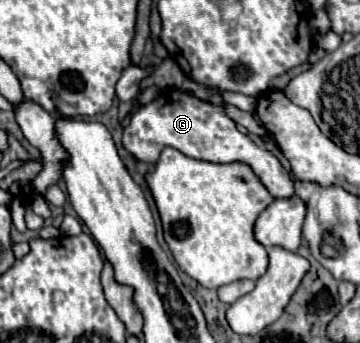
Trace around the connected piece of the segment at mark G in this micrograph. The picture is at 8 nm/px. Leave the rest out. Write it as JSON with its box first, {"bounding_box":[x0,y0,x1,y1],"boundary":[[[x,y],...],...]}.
{"bounding_box":[122,89,294,199],"boundary":[[[178,89],[162,91],[152,103],[140,107],[138,113],[132,115],[130,125],[124,127],[122,145],[136,159],[146,163],[156,163],[160,157],[160,151],[168,145],[176,147],[188,157],[204,159],[212,163],[242,161],[254,169],[254,173],[260,177],[260,181],[264,183],[264,187],[270,191],[274,199],[288,199],[294,195],[294,181],[288,169],[284,169],[284,165],[272,153],[254,145],[248,135],[240,133],[236,129],[236,123],[228,119],[220,107],[214,107],[212,103],[202,101]]]}

